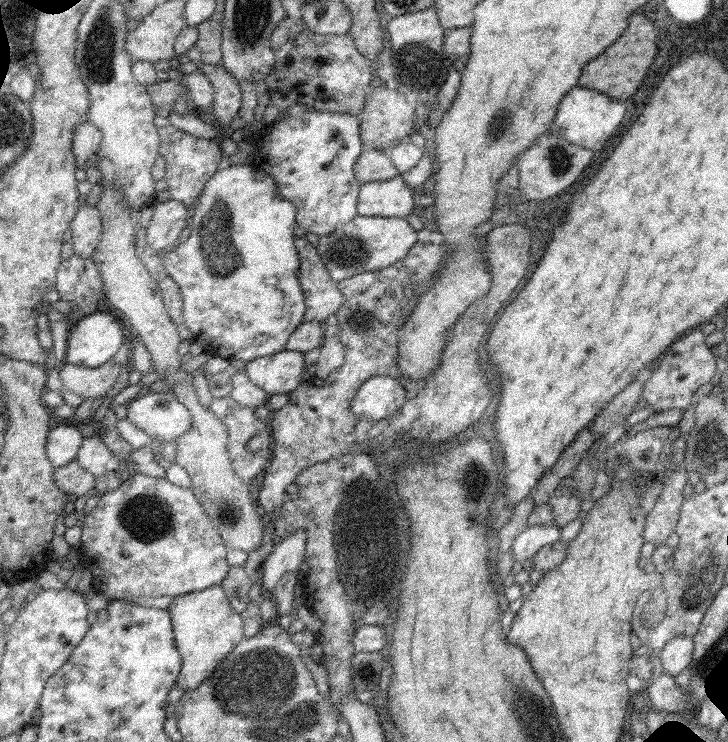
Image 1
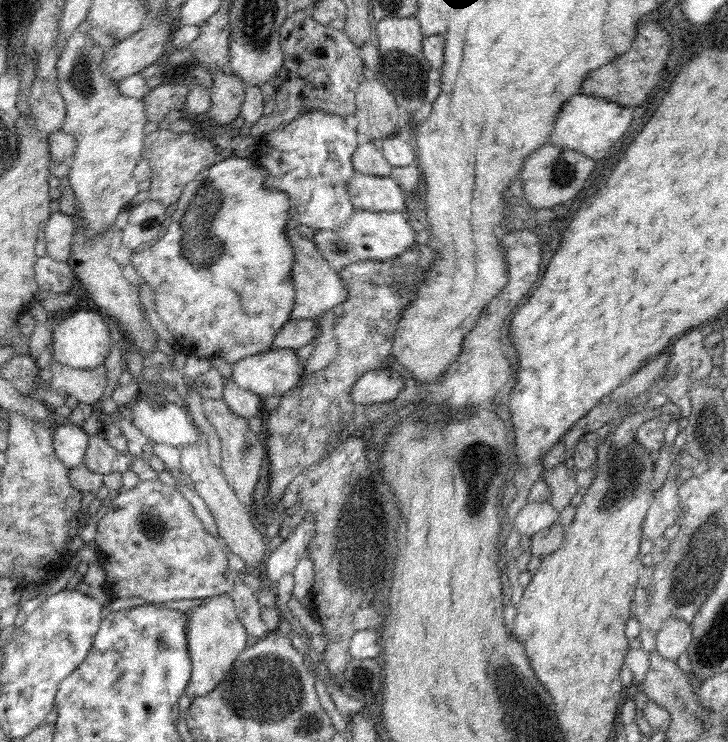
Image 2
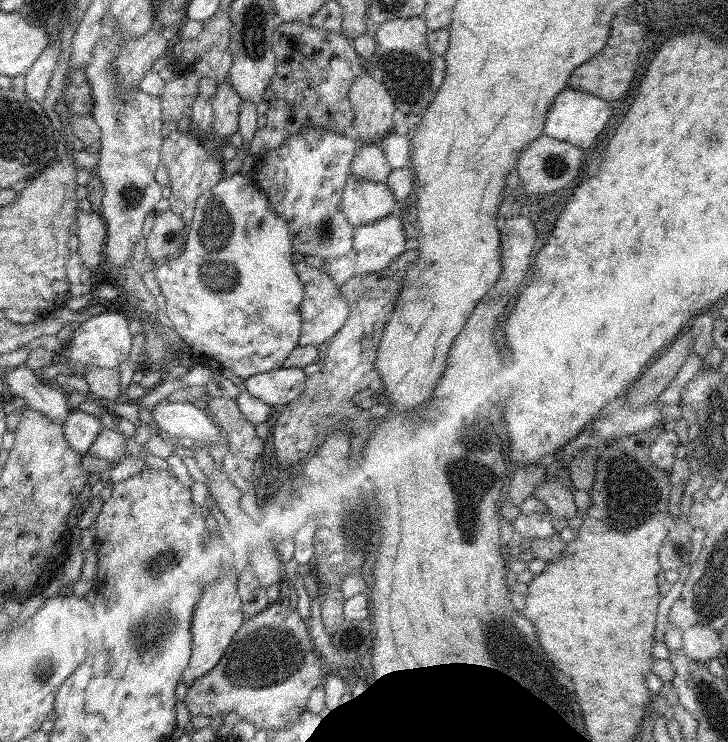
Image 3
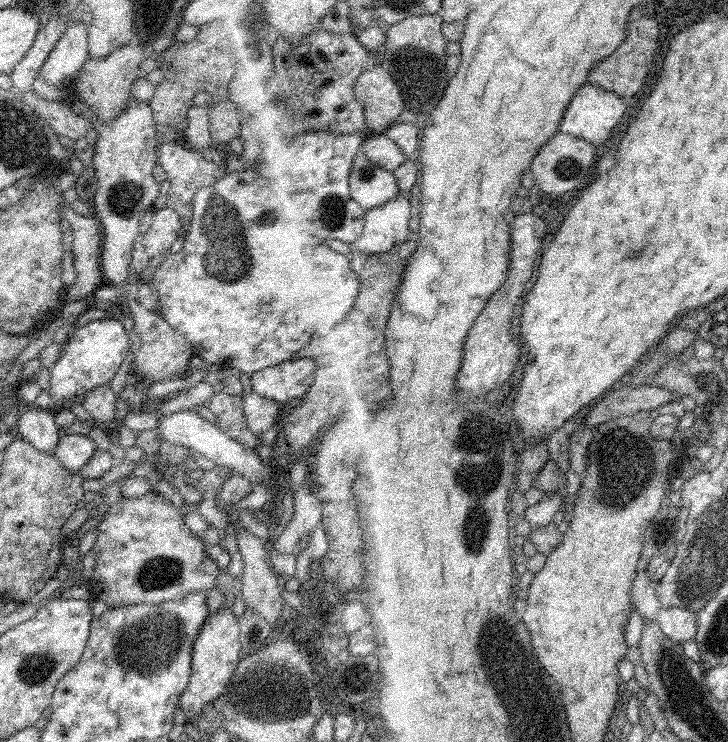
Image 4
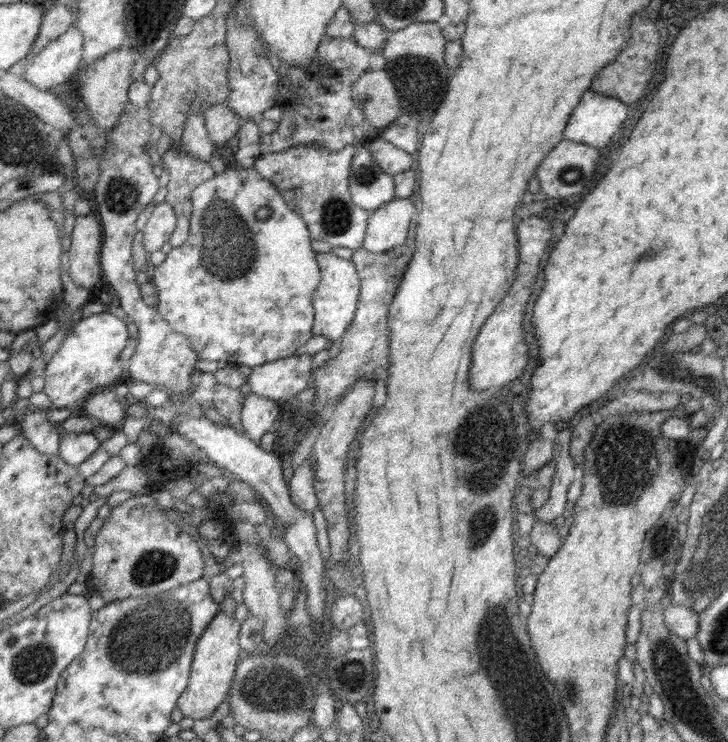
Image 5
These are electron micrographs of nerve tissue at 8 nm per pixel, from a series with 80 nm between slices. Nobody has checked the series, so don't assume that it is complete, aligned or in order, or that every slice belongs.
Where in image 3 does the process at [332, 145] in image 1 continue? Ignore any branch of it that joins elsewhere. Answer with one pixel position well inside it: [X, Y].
[306, 181]

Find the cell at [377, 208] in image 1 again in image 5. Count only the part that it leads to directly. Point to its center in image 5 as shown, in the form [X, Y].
[370, 189]

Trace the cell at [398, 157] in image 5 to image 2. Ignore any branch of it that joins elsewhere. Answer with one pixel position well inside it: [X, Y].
[369, 159]

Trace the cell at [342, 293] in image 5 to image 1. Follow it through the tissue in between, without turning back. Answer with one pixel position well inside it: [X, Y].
[323, 300]

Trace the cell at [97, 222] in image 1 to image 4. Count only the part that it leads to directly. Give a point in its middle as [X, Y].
[86, 233]

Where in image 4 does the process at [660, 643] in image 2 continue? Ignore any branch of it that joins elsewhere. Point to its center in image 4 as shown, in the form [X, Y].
[677, 623]

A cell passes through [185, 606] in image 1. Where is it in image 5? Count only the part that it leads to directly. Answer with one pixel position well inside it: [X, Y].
[217, 654]

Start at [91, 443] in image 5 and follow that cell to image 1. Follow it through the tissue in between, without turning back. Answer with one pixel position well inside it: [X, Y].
[64, 443]

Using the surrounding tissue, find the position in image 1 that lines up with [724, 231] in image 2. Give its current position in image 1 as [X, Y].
[720, 223]

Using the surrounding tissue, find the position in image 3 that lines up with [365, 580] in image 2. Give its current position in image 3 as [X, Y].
[360, 556]

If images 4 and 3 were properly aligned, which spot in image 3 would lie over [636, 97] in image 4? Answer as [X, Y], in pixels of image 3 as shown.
[622, 101]

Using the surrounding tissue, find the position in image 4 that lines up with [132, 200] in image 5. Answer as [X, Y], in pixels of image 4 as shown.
[133, 205]

